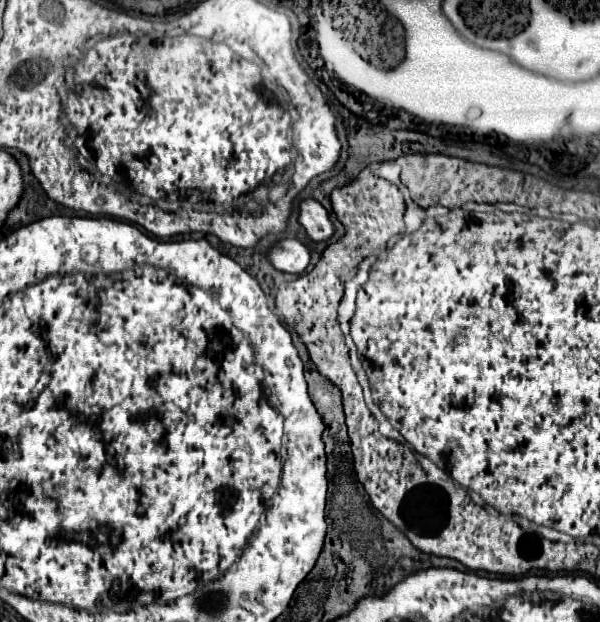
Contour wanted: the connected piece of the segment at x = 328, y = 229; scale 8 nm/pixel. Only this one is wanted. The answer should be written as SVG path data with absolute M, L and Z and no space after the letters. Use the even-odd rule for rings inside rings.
M313 198L303 200L299 206L299 222L303 224L307 236L315 242L329 240L335 234L335 224L331 222L327 210Z

